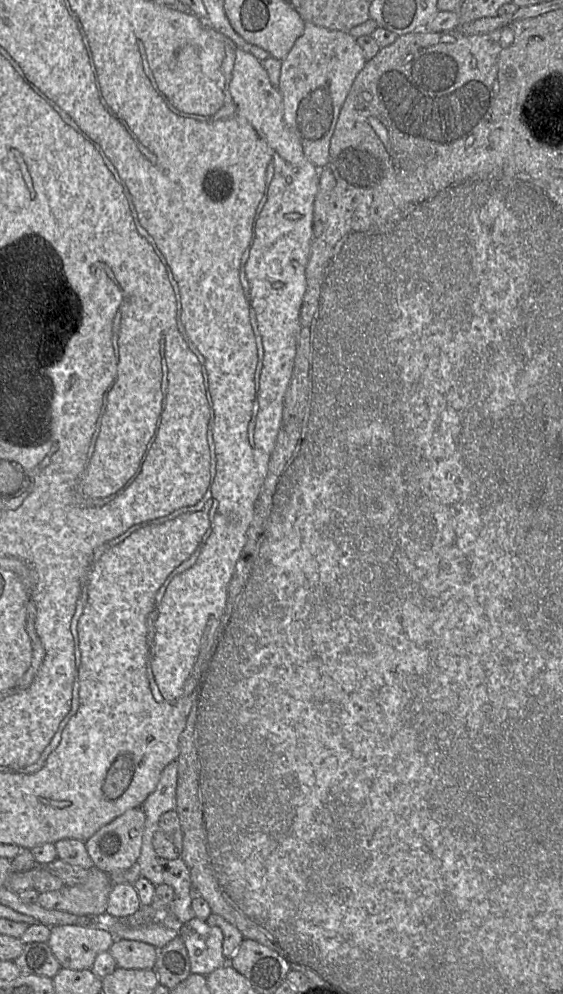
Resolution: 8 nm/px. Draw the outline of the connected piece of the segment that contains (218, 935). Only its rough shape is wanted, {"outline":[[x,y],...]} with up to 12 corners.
{"outline":[[194,917],[179,930],[192,974],[228,963],[223,932]]}

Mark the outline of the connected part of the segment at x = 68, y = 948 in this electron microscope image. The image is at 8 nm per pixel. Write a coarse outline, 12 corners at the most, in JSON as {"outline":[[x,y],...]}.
{"outline":[[102,924],[51,927],[62,968],[91,969],[116,937]]}

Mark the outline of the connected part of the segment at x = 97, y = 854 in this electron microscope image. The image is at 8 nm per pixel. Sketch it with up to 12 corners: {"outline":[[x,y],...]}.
{"outline":[[128,809],[85,841],[94,868],[136,869],[145,813]]}

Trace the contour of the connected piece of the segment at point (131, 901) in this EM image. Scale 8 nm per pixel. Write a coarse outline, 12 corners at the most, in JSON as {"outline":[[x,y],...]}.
{"outline":[[114,883],[107,923],[124,921],[142,909],[133,883]]}

